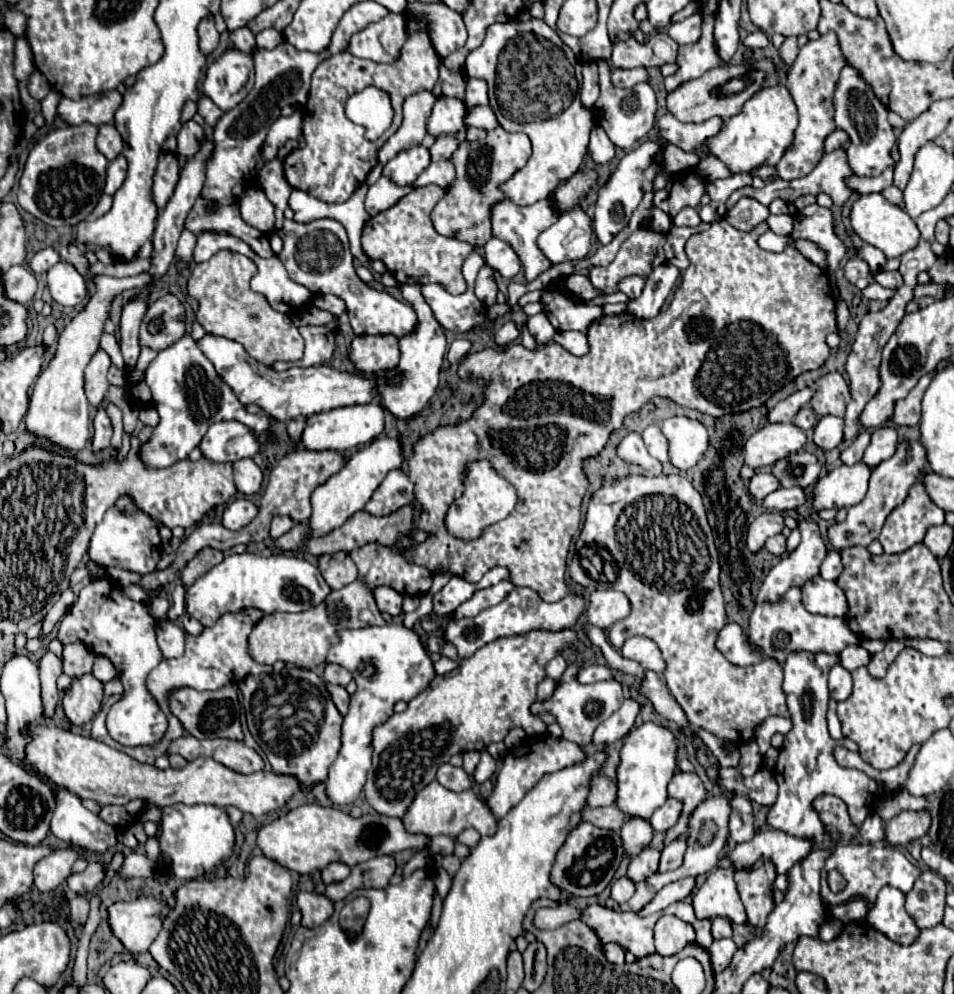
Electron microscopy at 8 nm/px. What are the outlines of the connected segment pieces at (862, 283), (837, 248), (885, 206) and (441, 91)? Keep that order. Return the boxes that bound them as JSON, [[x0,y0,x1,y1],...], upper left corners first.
[[845,259,877,289],[793,203,847,279],[851,193,919,259],[433,65,467,99]]

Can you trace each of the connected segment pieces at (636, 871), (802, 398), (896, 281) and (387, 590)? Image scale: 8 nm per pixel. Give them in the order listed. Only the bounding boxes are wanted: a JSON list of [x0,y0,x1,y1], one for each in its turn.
[[627,849,661,883],[767,387,815,423],[877,271,903,289],[373,587,403,617]]

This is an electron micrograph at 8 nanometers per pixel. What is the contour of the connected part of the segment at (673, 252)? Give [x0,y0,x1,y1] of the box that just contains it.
[665,223,709,269]

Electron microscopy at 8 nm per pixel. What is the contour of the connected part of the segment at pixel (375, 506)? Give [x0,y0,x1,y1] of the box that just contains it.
[365,469,423,517]

